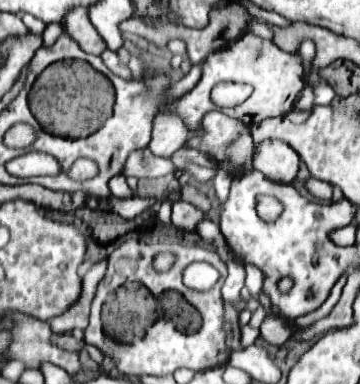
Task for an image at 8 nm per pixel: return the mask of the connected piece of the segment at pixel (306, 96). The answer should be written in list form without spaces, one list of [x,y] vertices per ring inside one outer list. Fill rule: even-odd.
[[[308,83],[299,93],[297,100],[295,102],[295,107],[300,106],[303,109],[311,110],[313,108],[313,101],[314,101],[314,93],[313,87]]]

